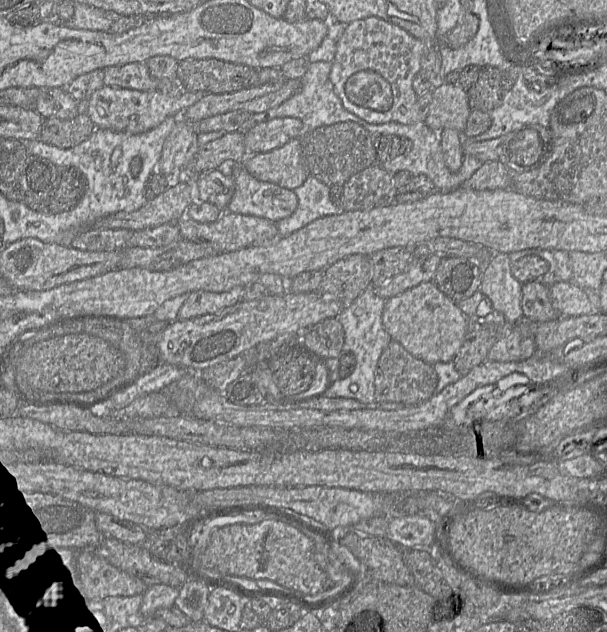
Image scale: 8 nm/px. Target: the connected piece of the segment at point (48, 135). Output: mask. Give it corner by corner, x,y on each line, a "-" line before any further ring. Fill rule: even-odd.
85,113
72,119
44,118
38,140
68,149
89,139
95,129

